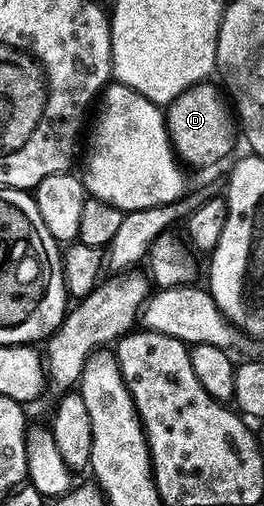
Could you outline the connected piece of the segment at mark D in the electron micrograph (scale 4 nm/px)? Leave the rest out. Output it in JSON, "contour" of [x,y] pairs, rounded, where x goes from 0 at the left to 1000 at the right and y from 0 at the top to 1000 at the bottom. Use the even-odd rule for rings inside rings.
{"contour":[[[792,162],[754,166],[678,190],[629,219],[652,292],[697,326],[799,332],[837,322],[890,292],[898,245],[864,204],[852,206],[841,180],[826,178]]]}

